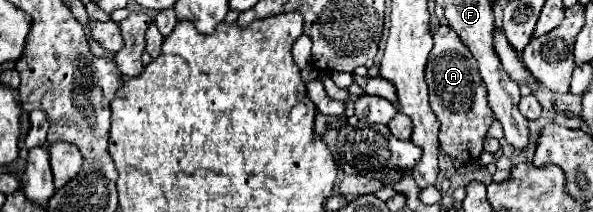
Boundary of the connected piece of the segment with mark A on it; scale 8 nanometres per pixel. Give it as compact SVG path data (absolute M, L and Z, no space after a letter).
M436 25L432 37L434 47L426 63L426 83L430 89L430 107L442 123L440 149L450 161L470 165L480 159L486 131L494 121L494 113L488 107L488 91L478 73L476 59L450 27Z

